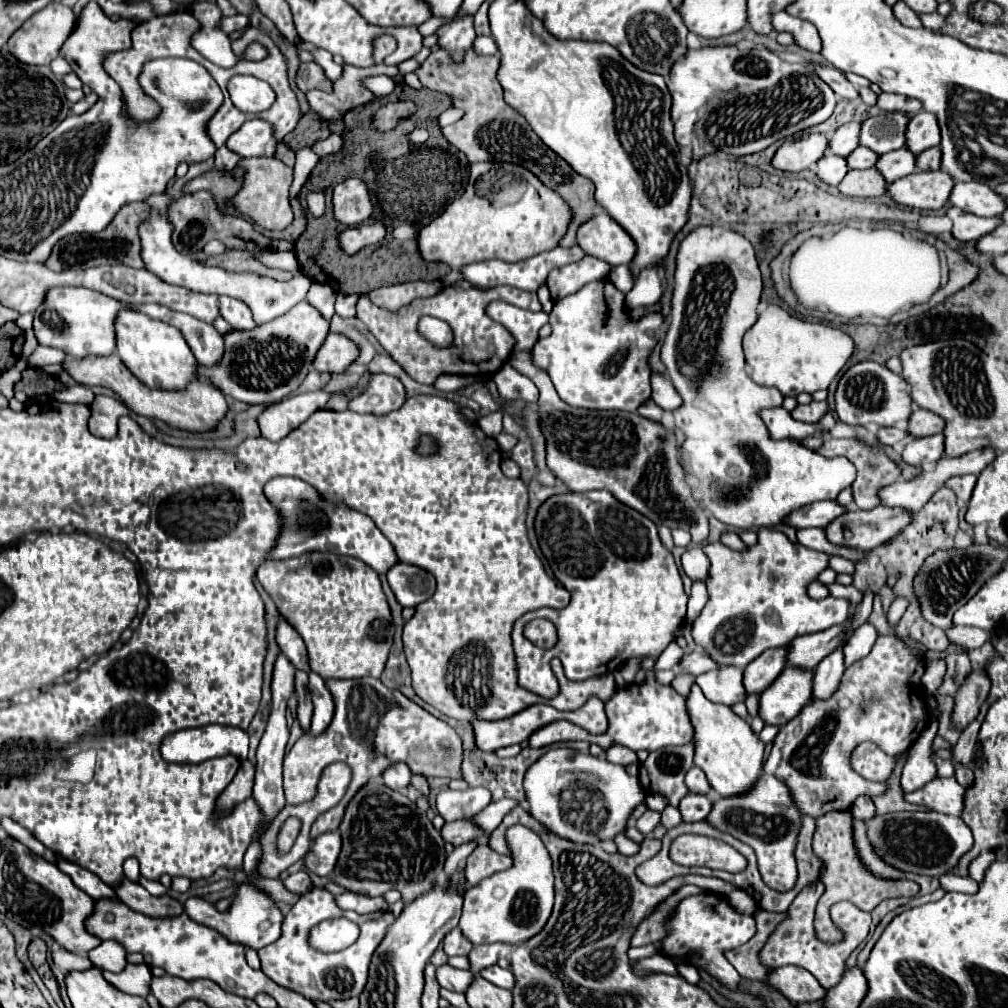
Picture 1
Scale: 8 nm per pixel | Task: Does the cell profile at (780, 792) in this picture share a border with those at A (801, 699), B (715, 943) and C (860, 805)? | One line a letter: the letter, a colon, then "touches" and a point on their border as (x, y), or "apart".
A: apart
B: apart
C: apart

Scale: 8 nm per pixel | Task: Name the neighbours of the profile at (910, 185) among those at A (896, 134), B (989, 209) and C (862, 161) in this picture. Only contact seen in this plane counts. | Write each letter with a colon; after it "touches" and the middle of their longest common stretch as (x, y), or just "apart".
A: apart
B: touches (950, 193)
C: apart

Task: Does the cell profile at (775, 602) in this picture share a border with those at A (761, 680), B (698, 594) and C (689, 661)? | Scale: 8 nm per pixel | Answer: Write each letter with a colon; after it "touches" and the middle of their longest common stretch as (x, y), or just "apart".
A: touches (764, 652)
B: touches (705, 605)
C: touches (708, 654)

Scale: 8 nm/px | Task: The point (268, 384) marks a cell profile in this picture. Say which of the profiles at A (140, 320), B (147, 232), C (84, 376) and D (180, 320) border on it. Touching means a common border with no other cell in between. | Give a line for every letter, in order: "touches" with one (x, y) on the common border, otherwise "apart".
A: touches (196, 370)
B: touches (281, 314)
C: touches (218, 389)
D: touches (220, 356)

